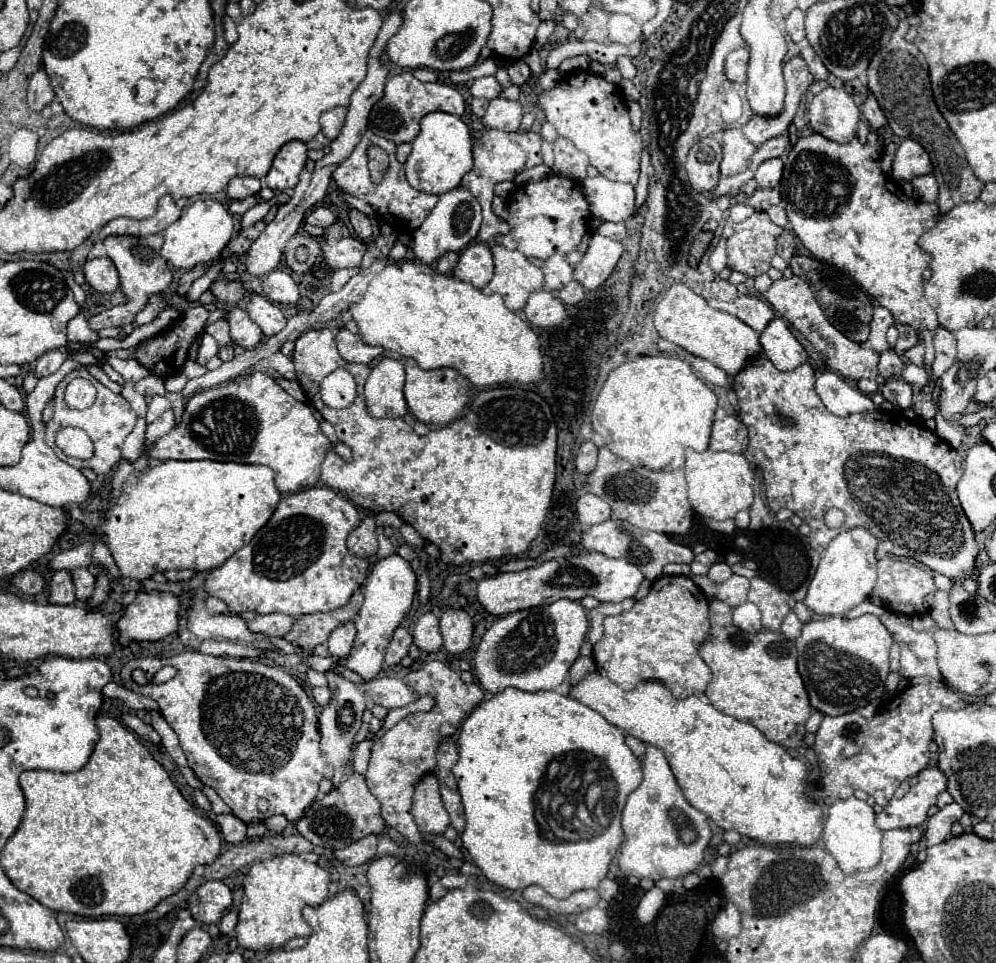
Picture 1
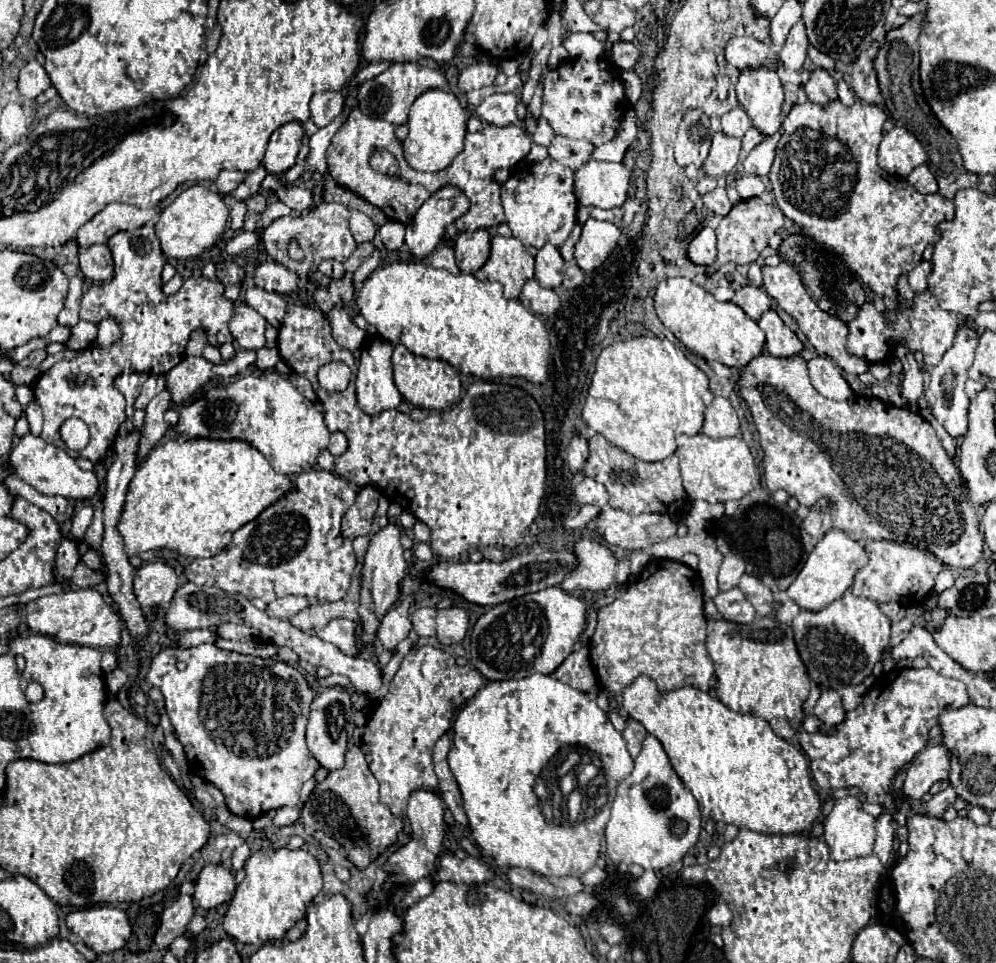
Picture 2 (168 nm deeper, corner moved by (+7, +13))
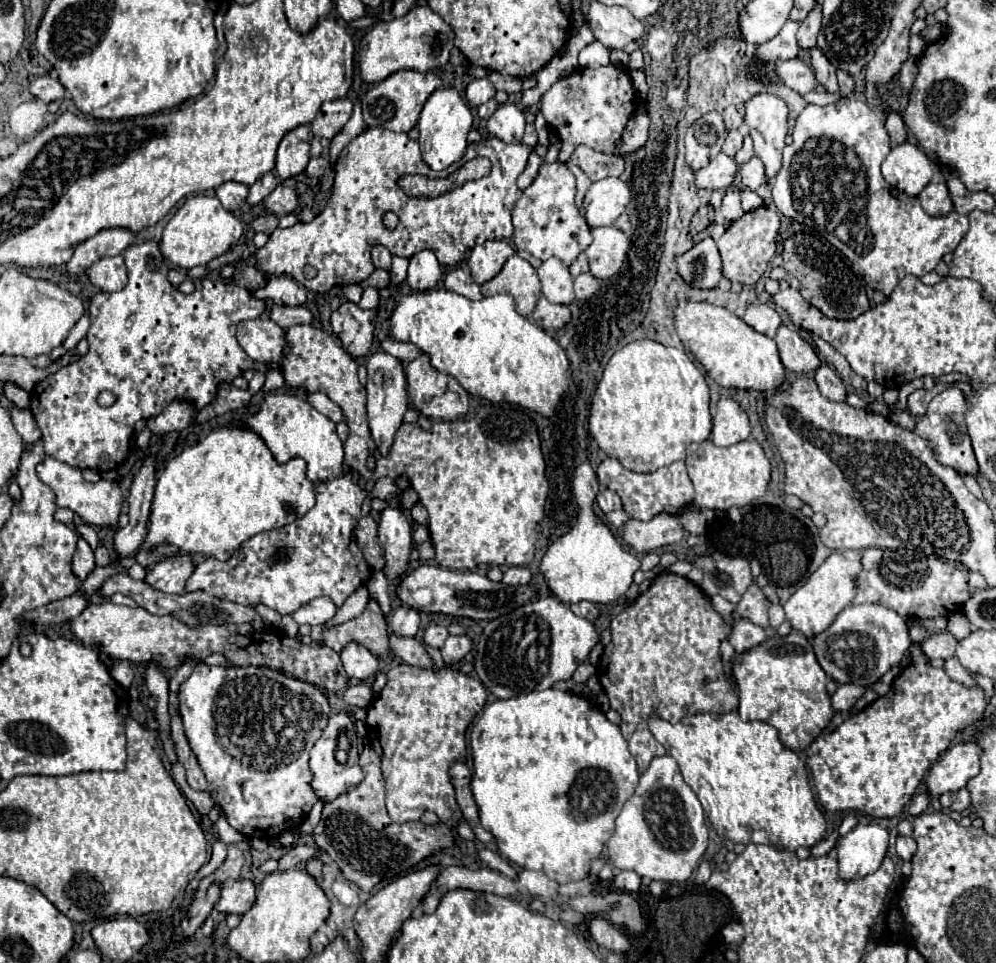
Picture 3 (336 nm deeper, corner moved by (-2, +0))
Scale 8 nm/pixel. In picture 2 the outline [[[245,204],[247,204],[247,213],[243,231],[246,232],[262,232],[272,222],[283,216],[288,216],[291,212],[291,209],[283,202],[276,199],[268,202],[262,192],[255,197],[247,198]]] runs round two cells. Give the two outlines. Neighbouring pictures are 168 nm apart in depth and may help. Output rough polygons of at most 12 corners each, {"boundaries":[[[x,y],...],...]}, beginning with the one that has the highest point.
{"boundaries":[[[262,192],[246,199],[243,231],[256,231],[268,199]],[[276,199],[259,216],[256,231],[262,232],[291,209]]]}

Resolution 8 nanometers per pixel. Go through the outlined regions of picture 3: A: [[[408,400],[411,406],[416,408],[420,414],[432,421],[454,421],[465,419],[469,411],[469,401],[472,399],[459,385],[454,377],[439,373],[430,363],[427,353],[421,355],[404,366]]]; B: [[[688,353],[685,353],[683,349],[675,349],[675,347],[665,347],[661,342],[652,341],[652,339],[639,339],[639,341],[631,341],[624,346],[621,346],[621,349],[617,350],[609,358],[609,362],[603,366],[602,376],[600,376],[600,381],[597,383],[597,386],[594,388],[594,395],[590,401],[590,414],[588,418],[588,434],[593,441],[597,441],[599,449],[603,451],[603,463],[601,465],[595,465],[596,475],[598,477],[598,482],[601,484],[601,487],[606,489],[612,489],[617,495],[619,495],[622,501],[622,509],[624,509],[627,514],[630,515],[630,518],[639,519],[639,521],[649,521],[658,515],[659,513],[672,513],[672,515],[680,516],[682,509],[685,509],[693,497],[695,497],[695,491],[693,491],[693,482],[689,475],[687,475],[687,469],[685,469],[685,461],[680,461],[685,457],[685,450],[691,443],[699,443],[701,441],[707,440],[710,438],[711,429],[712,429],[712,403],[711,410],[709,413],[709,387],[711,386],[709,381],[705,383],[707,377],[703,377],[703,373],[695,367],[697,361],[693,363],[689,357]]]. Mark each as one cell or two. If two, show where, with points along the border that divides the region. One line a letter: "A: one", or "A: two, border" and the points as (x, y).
A: one
B: two, border (603, 457), (616, 458), (626, 468), (637, 472), (652, 472), (679, 461)

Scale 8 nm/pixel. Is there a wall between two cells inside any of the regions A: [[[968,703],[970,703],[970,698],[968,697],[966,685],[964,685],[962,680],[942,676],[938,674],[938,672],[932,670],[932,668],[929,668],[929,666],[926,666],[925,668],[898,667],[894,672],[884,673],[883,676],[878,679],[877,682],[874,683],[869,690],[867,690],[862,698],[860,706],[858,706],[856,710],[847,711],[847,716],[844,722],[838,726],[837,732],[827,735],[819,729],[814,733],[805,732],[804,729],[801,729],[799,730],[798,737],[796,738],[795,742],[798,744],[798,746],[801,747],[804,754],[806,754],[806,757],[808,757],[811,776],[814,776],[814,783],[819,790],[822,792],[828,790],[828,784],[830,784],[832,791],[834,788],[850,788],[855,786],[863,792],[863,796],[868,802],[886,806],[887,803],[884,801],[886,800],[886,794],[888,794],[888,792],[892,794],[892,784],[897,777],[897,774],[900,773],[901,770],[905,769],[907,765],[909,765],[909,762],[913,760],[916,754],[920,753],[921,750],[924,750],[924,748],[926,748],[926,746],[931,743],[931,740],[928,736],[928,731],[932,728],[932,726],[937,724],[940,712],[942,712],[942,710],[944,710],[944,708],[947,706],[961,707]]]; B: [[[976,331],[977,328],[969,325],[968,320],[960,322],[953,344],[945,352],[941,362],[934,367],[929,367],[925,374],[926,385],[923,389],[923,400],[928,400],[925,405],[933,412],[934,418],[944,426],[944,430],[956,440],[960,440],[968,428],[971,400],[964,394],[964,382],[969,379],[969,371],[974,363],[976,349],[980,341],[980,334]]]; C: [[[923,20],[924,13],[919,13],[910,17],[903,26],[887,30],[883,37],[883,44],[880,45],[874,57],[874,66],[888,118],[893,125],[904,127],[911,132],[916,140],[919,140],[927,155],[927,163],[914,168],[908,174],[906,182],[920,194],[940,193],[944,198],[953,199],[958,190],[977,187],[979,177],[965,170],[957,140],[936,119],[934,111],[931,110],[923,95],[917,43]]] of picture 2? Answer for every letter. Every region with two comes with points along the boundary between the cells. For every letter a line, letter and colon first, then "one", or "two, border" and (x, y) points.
A: one
B: one
C: two, border (926, 164), (936, 182), (937, 192)

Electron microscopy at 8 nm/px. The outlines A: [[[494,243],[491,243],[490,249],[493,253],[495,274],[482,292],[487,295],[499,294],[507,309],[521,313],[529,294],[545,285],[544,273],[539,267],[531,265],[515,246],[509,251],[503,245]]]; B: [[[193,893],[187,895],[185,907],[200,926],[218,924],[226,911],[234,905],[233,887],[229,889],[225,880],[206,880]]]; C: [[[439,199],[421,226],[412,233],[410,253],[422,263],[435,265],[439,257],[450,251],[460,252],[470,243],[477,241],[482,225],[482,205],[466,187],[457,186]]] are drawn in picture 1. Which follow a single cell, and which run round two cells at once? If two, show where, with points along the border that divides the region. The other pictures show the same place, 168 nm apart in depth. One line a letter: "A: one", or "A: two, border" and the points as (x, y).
A: one
B: one
C: one

